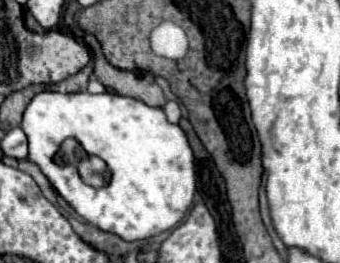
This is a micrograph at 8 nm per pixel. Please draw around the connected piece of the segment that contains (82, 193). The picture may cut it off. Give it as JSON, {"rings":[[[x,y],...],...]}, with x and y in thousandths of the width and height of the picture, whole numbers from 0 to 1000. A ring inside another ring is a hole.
{"rings":[[[126,346],[79,399],[79,430],[68,437],[62,490],[85,529],[85,612],[97,612],[156,696],[168,734],[274,863],[332,886],[362,916],[421,916],[479,878],[509,871],[568,779],[568,741],[579,711],[579,658],[574,658],[574,597],[556,559],[556,536],[526,475],[491,460],[479,414],[438,407],[421,384],[391,369],[362,369],[338,354],[168,354],[168,346]],[[197,529],[226,529],[262,589],[297,597],[332,673],[309,711],[262,711],[238,688],[221,635],[174,635],[156,597],[174,551]]]}

